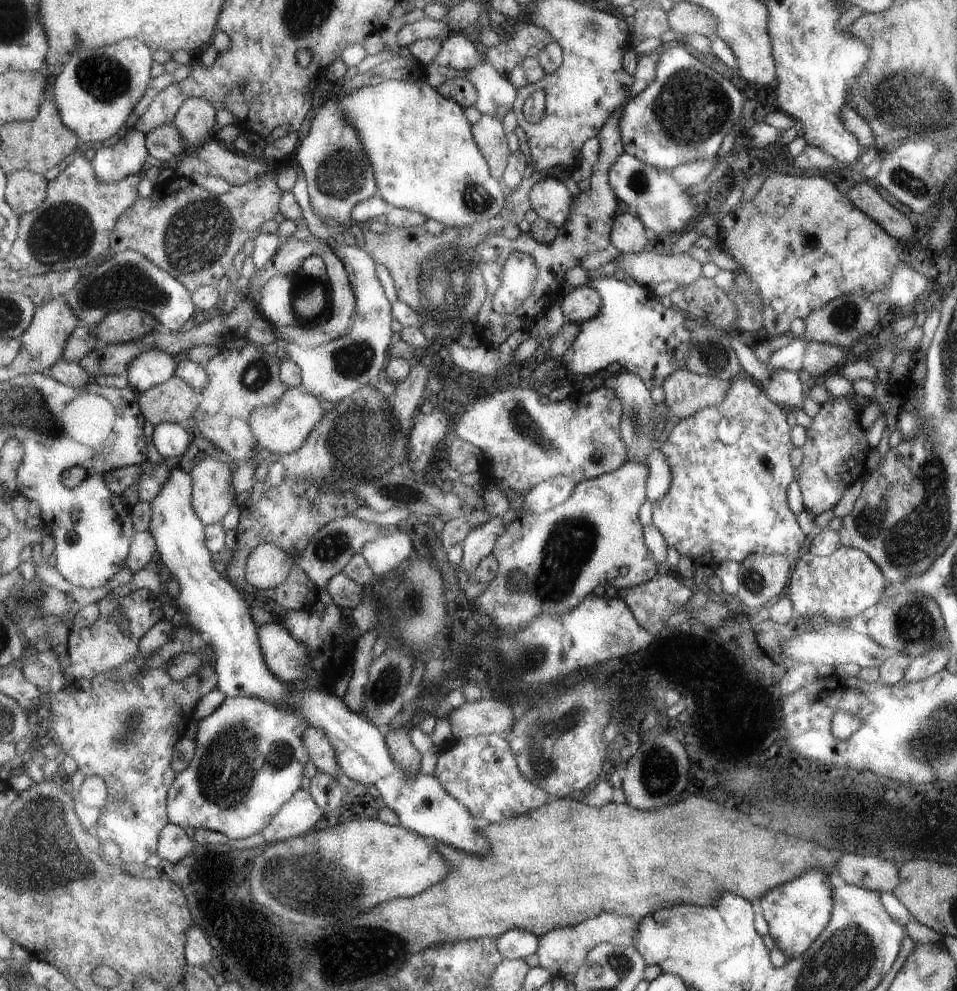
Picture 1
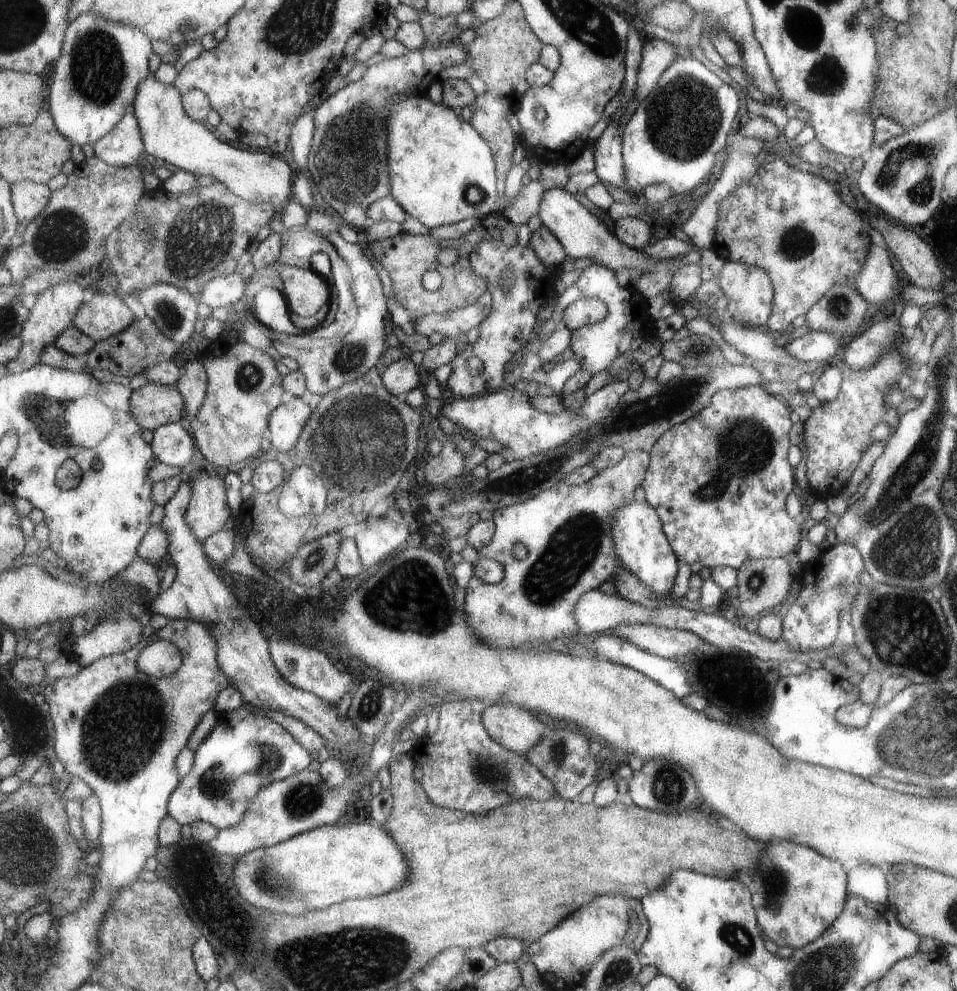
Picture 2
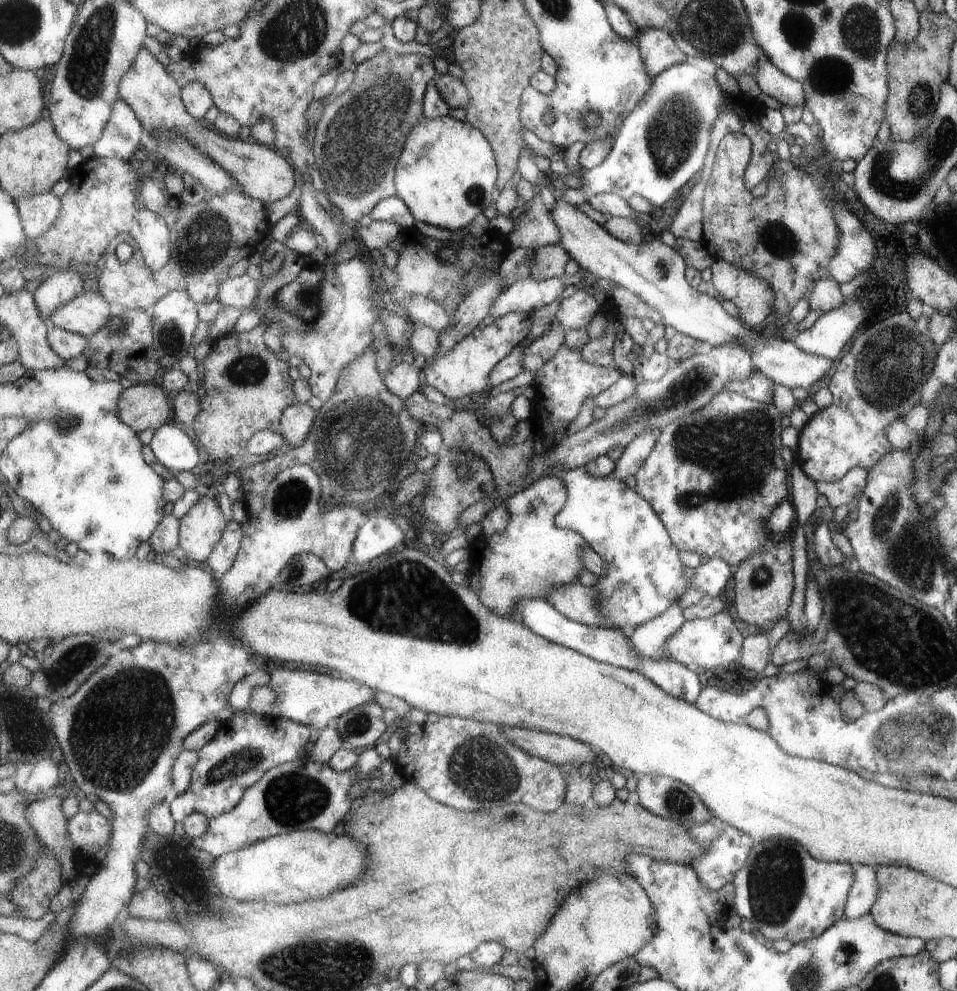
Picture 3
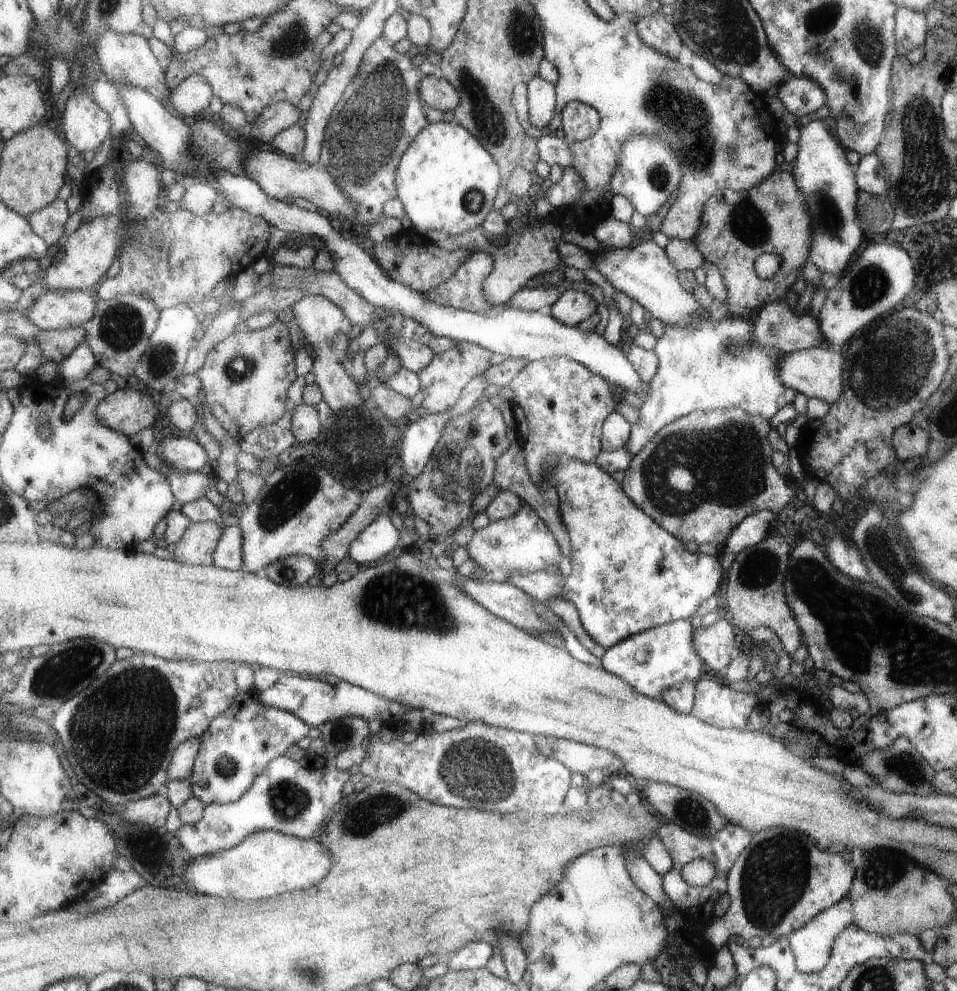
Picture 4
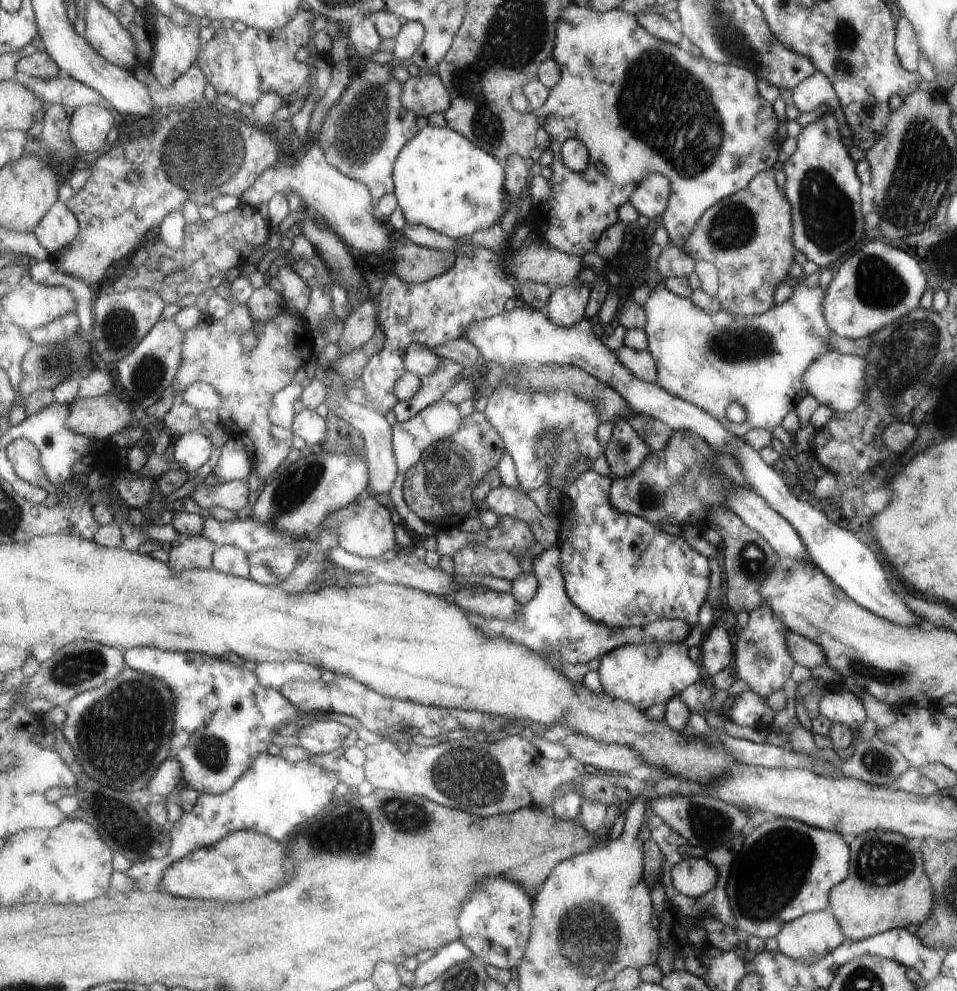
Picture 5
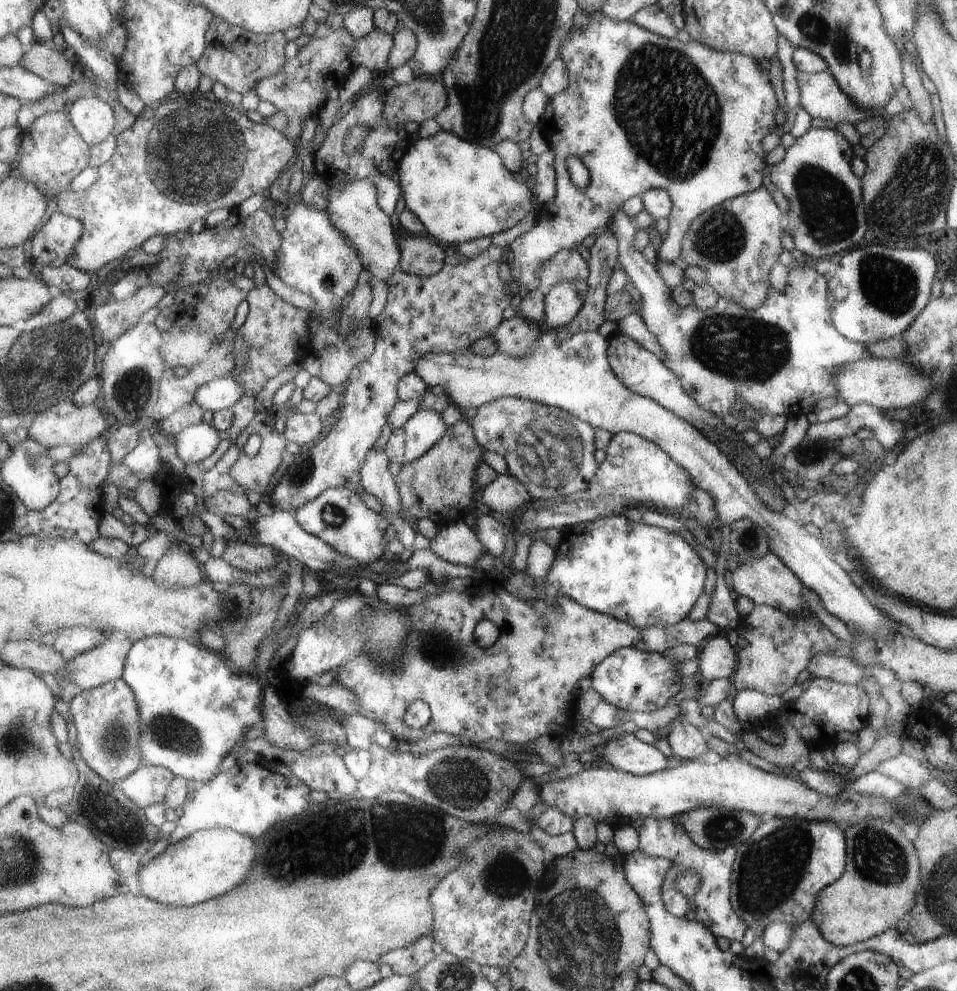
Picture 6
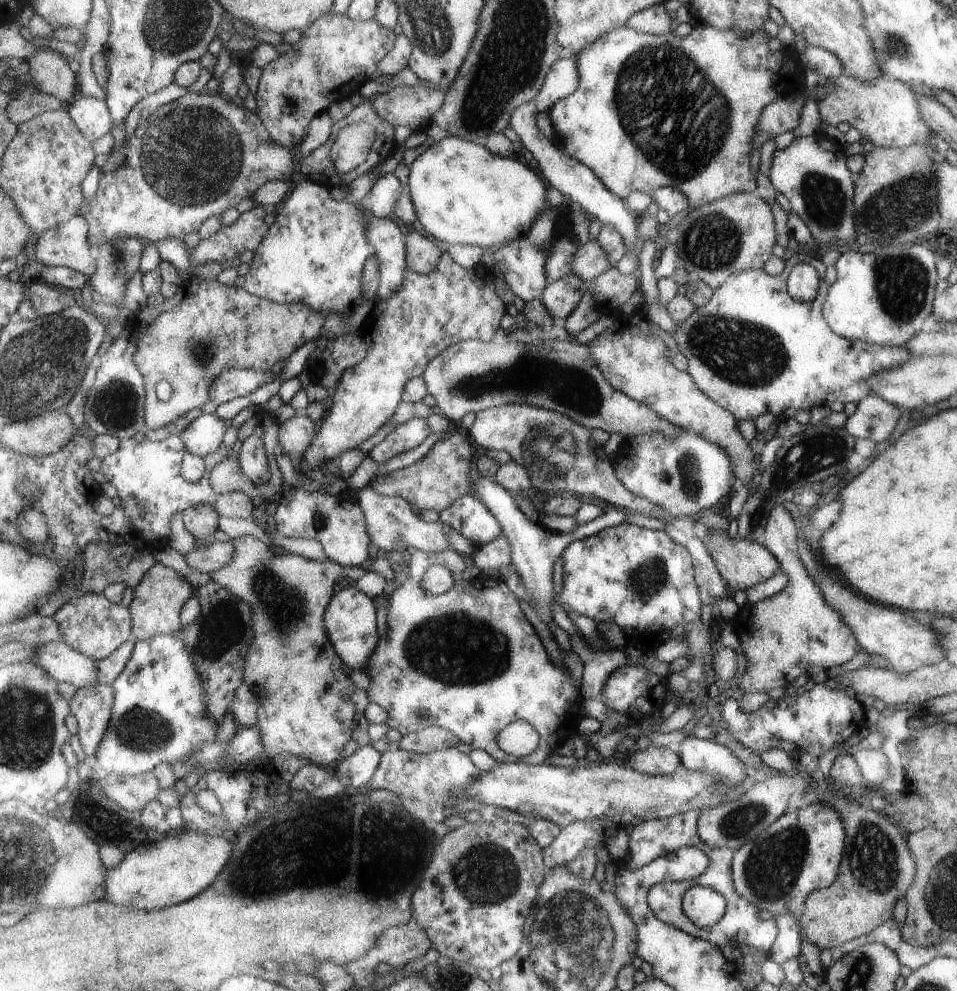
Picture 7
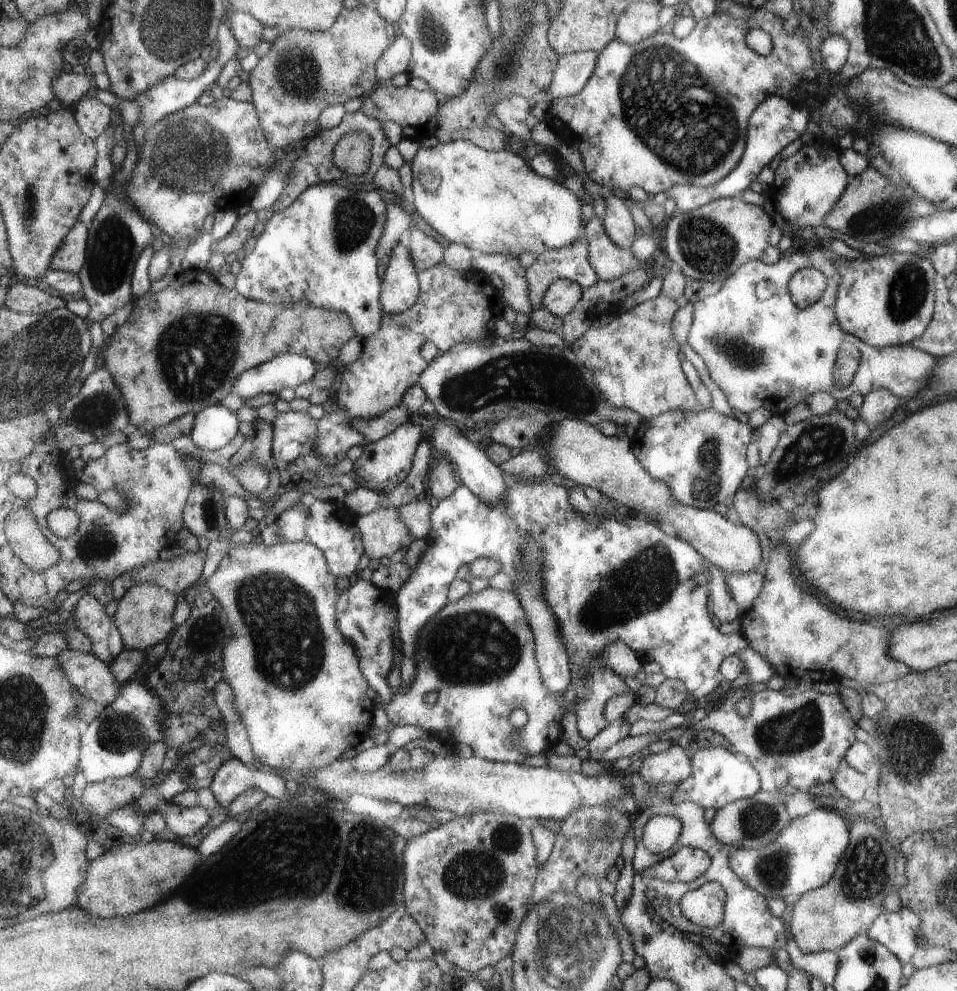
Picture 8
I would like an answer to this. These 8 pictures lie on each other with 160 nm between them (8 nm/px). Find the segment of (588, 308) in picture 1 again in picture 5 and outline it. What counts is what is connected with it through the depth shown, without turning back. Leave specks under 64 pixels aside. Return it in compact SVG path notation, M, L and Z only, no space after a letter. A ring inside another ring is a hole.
M577 280L559 287L547 304L550 319L563 327L574 327L585 319L589 296L593 287L580 284Z

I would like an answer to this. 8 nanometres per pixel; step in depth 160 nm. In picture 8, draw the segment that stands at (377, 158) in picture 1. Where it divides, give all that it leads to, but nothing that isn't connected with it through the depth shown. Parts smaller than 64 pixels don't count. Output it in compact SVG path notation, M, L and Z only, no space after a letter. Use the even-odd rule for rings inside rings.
M457 139L448 143L439 143L435 147L423 147L418 150L413 160L410 162L410 166L413 170L413 183L411 184L414 194L413 204L418 214L427 222L439 235L444 236L449 243L459 243L465 246L471 247L472 249L480 250L482 253L489 254L510 254L522 256L524 252L537 253L538 258L540 254L543 254L546 250L552 248L561 248L568 244L573 244L583 234L587 234L584 230L583 225L583 206L579 201L579 198L565 189L562 180L555 180L555 178L541 176L538 172L535 172L530 167L529 160L521 158L519 154L514 154L508 149L500 151L488 151L487 149L481 148L479 145L473 144L471 141L463 139ZM423 170L432 170L434 174L441 181L435 191L431 192L431 188L425 188L425 184L419 182L419 176Z

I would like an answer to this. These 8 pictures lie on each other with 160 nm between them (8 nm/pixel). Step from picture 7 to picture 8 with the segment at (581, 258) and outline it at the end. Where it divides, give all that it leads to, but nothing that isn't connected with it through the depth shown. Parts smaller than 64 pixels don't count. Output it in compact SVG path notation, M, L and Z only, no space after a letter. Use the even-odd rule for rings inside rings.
M593 216L584 226L590 244L588 261L604 281L627 274L643 264L631 249L621 248L609 238L604 220Z

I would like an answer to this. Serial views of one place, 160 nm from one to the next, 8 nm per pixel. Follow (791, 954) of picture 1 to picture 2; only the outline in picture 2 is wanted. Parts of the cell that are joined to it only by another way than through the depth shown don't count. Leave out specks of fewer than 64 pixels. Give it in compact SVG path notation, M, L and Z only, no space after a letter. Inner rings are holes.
M779 842L764 848L757 868L740 871L739 881L750 892L759 932L778 947L801 948L823 934L842 911L846 899L846 872L837 862L819 856L817 852Z

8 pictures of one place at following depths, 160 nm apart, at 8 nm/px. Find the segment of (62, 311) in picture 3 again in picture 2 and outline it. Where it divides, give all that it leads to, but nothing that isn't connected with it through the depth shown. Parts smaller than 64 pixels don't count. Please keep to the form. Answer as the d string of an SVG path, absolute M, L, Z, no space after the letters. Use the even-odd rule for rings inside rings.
M105 294L87 300L74 318L73 325L98 343L119 335L137 320L119 295Z

